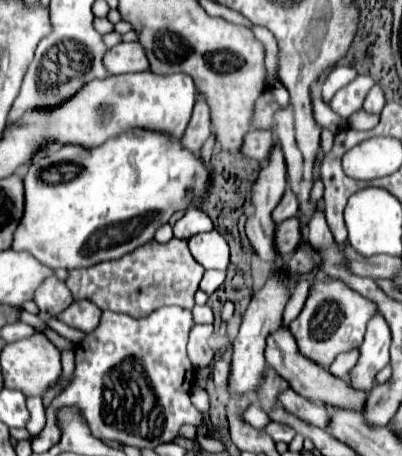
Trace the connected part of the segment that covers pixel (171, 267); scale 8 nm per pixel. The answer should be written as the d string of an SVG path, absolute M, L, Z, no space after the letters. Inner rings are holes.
M173 237L169 243L149 241L115 261L103 261L87 269L71 269L65 285L73 293L75 301L91 301L99 309L127 313L131 317L147 317L151 311L163 305L179 305L193 309L195 291L203 277L203 267L189 253L187 241Z

